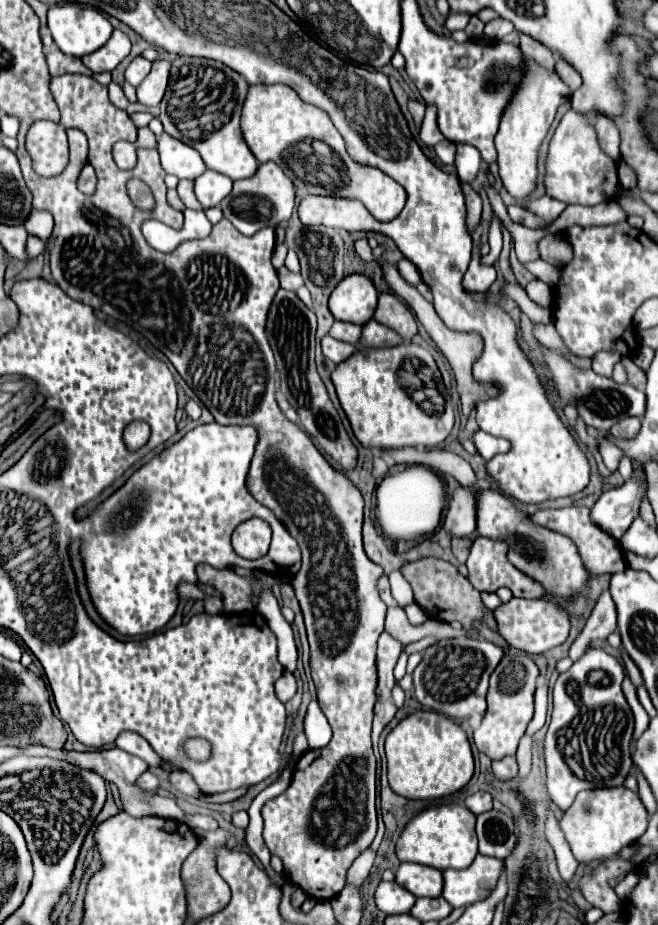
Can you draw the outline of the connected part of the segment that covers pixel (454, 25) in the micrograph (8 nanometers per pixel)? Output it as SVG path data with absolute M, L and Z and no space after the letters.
M450 13L448 19L446 19L446 27L450 31L456 31L456 29L464 29L470 21L470 15L468 13Z

